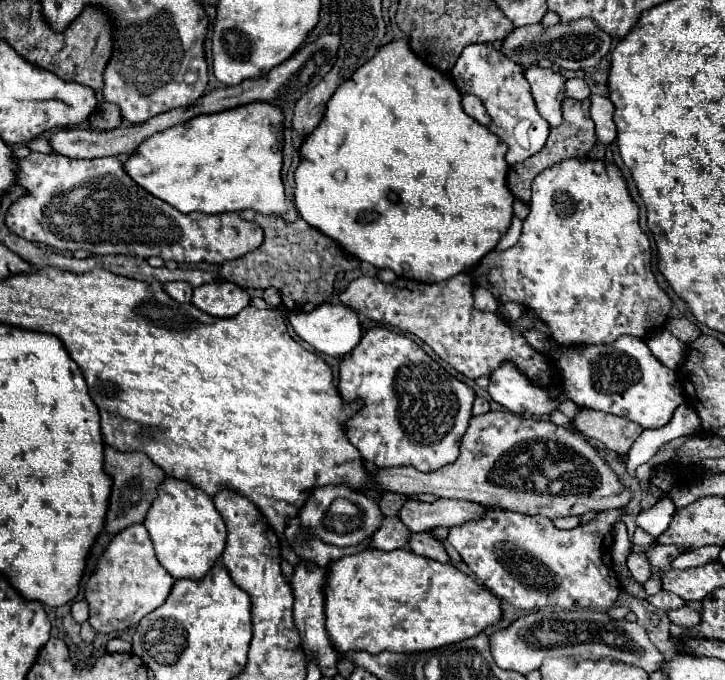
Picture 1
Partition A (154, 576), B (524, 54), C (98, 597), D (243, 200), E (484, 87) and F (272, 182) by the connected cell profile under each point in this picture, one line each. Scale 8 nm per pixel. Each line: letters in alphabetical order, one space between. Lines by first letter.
A C
B
D F
E

